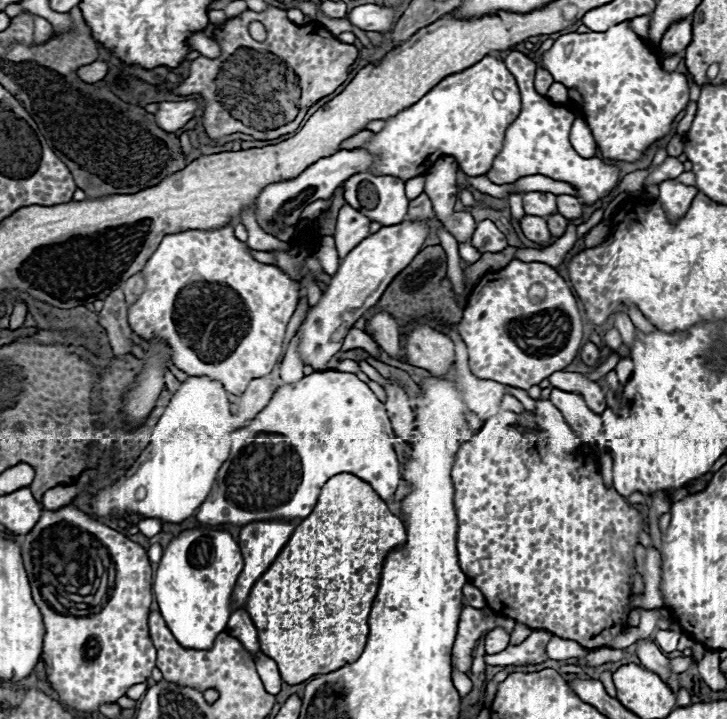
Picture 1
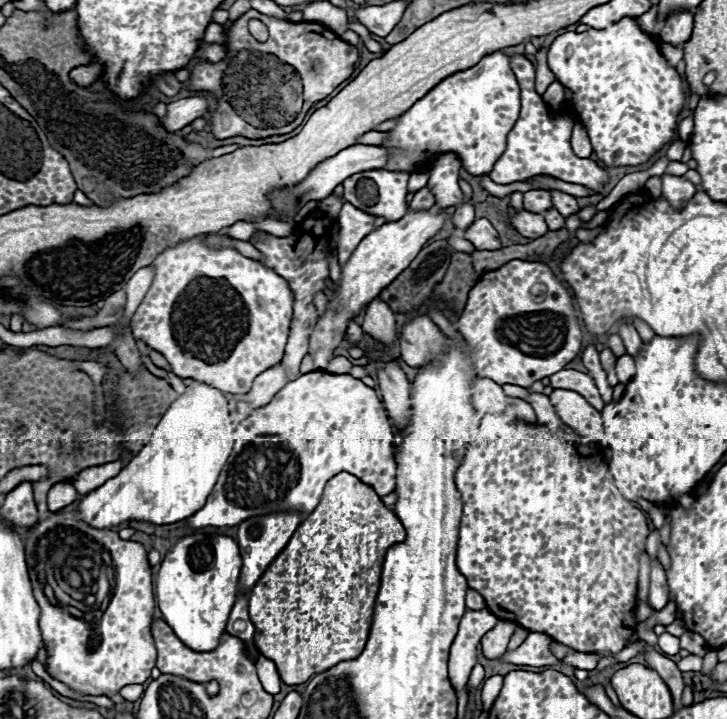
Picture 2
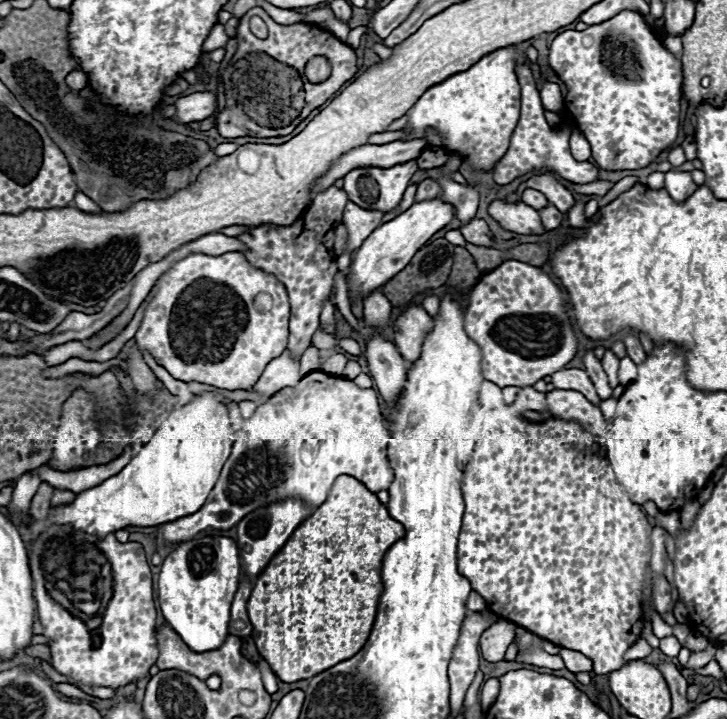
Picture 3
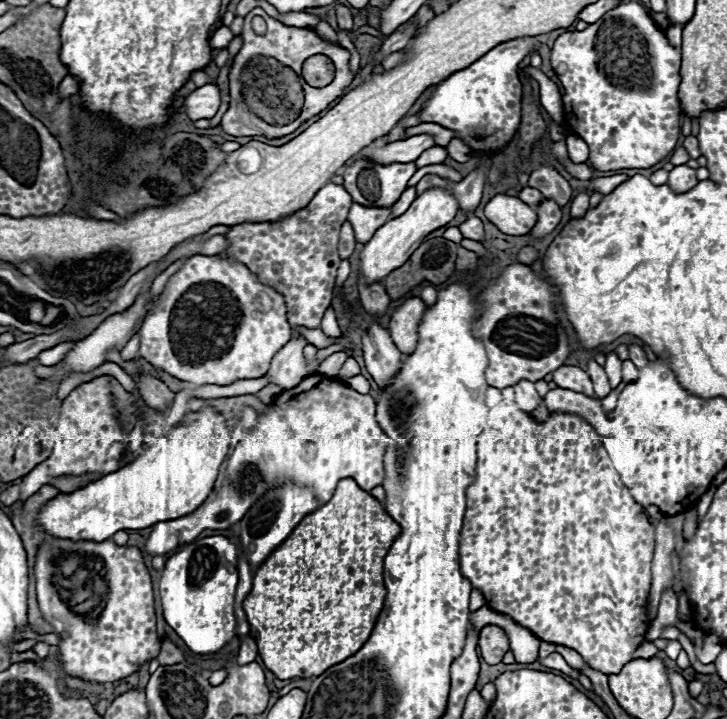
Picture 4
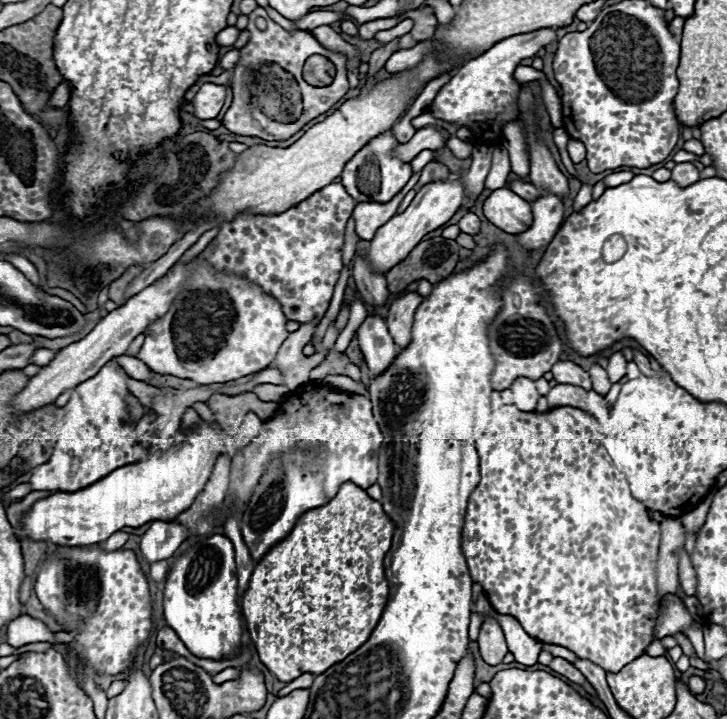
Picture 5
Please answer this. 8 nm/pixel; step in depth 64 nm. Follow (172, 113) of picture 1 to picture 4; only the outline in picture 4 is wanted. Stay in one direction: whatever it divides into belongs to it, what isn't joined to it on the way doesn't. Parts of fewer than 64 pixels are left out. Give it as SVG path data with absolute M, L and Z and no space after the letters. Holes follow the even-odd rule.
M206 84L198 90L194 90L190 96L184 98L184 114L190 118L190 120L208 120L216 114L220 106L220 90L218 86L214 84Z

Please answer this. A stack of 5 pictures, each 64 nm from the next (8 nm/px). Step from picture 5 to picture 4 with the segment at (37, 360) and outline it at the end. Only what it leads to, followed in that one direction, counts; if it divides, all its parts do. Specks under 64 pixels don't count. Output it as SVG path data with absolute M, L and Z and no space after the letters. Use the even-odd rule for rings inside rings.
M64 342L64 344L58 344L58 346L50 348L50 350L40 352L40 354L38 354L40 364L42 364L42 366L54 366L54 364L58 364L58 362L64 360L64 356L74 348L74 344L76 344L76 342Z

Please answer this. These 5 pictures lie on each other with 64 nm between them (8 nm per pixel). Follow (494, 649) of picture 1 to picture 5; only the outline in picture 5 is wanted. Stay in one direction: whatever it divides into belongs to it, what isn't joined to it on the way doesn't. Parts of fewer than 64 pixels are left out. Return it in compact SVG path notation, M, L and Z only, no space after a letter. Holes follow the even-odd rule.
M486 618L484 620L478 644L480 644L480 654L482 654L484 662L488 662L490 666L500 664L504 654L508 652L502 628L498 626L498 622L494 618Z

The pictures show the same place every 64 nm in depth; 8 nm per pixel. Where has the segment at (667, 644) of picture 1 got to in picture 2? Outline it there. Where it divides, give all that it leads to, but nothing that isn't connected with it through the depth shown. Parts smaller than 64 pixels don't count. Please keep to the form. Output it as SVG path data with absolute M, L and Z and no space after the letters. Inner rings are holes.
M662 632L662 634L658 636L658 646L660 646L660 650L662 650L664 654L668 654L668 656L680 652L678 636L672 636L672 634L668 634L668 632Z

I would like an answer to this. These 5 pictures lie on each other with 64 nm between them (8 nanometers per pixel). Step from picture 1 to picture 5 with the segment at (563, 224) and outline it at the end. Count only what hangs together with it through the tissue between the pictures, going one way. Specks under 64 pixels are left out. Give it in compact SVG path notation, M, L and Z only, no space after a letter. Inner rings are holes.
M546 194L532 202L532 216L532 226L526 232L518 234L518 242L526 250L536 250L550 244L564 218L564 202L554 194Z

